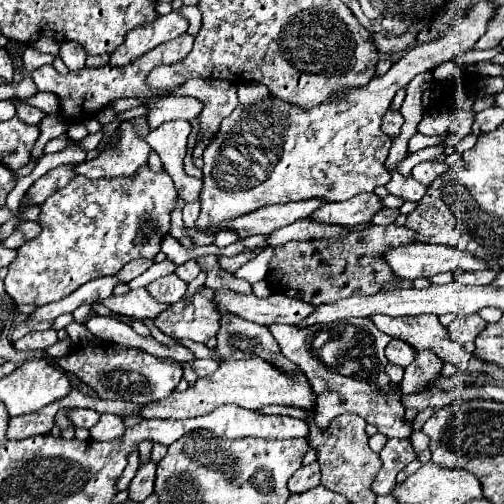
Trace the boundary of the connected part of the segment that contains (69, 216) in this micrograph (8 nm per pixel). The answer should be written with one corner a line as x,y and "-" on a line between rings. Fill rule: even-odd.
148,164
140,166
132,178
120,176
112,180
88,180
84,176
74,176
68,186
54,192
42,206
38,224
42,232
22,244
17,250
17,256
8,266
8,273
4,279
6,292
15,304
34,304
34,292
38,294
36,306
44,306
48,302
56,302
68,294
72,294
78,286
102,278
114,276
122,270
124,264
136,258
154,258
160,252
160,242
170,232
170,212
178,206
176,204
176,188
166,170
150,170

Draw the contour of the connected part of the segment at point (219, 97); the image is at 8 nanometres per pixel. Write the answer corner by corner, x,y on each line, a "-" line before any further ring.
190,79
177,87
171,95
191,96
204,103
200,112
200,136
212,138
218,132
218,124
236,108
236,84
228,80

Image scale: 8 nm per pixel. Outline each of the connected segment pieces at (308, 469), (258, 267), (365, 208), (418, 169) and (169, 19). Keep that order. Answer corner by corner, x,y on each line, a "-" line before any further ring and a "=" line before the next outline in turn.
312,462
308,466
298,468
298,472
294,472
294,476
288,480
288,490
292,494
304,494
312,488
316,488
320,484
320,472
318,472
318,464
=
266,246
264,252
260,252
254,260
250,260
248,264
240,266
234,276
236,278
244,278
246,282
254,284
254,282
260,282
266,278
266,268
268,268
268,262
270,262
270,256
272,256
272,246
=
370,194
354,196
346,202
338,204
322,204
316,212
310,214
310,220
320,224
338,224
338,226
356,226
362,222
370,222
374,212
382,210
380,198
=
422,162
418,166
414,166
412,170
412,178
422,182
424,186
430,186
434,178
438,178
440,174
444,174
448,170
446,162
=
172,10
166,16
156,16
154,22
142,24
140,28
134,28
126,34
124,42
114,50
110,64
114,66
128,64
130,60
142,56
142,52
148,52
150,48
156,48
166,40
182,36
186,28
188,28
188,20
176,10

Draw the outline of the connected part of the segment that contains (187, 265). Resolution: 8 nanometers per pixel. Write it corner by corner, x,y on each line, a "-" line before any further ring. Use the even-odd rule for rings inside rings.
188,260
188,262
184,262
182,266
176,268
176,276
178,276
180,280
184,280
184,282
194,280
198,274
200,274
200,266
198,266
194,260

